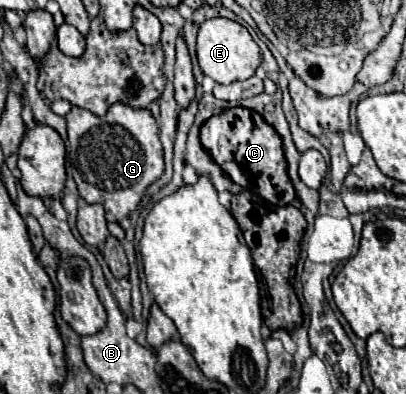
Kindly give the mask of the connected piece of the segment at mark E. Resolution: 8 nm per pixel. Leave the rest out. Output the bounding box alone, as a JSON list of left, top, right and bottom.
[196,17,262,85]

